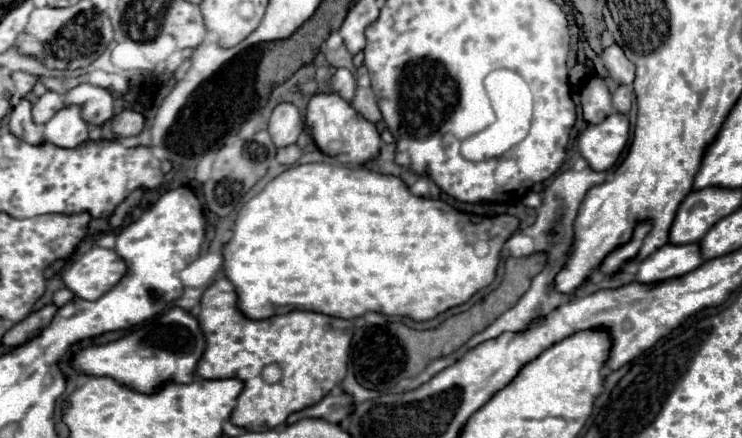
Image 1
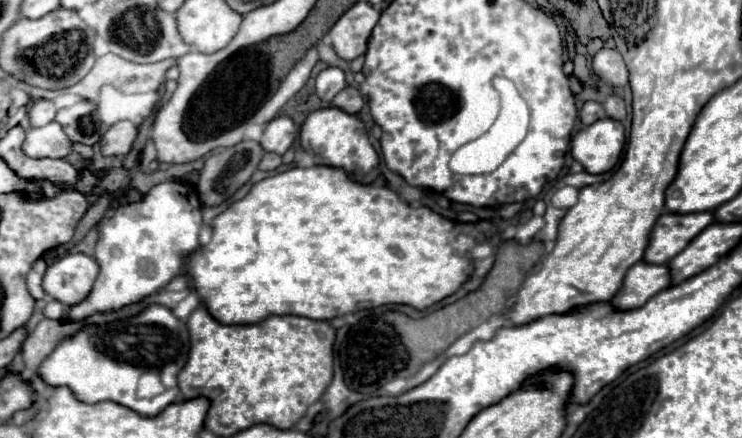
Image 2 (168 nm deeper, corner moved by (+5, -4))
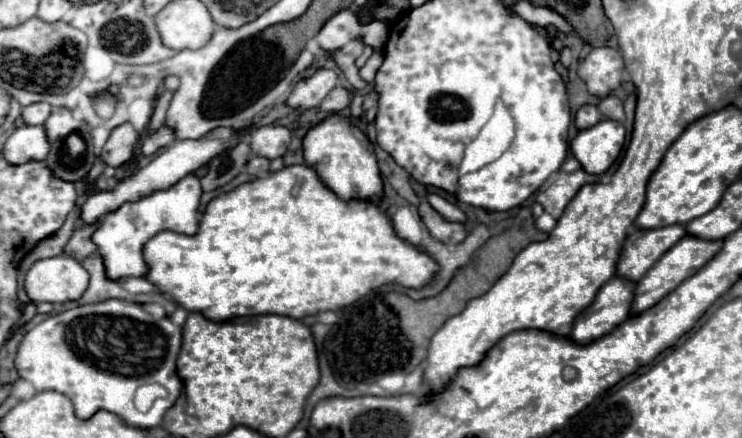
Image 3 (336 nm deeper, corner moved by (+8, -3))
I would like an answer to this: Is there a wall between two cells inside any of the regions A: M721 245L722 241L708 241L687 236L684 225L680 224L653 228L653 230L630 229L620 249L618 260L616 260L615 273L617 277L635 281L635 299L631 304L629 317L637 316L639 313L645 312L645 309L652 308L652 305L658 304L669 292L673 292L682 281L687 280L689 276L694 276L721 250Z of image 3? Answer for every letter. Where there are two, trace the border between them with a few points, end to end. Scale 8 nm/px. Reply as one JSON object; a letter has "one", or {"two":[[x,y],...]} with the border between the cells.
{"A":{"two":[[685,235],[672,245],[635,283]]}}

